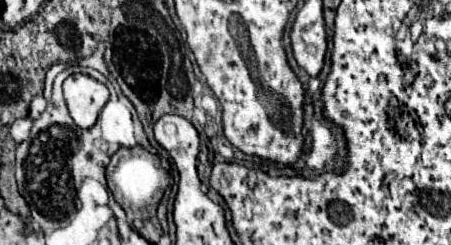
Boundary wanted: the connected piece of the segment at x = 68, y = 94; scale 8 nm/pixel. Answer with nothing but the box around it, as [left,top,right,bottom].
[63,74,109,128]

